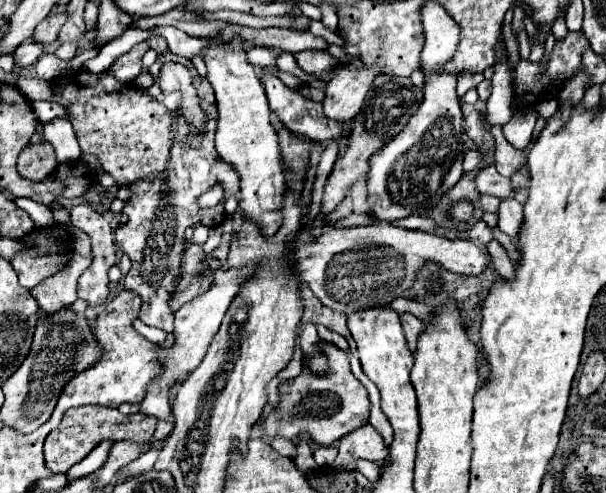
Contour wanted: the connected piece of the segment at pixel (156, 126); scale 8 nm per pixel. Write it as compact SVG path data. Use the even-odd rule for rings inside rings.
M77 69L61 75L57 79L19 79L17 87L31 99L31 101L53 101L65 107L67 119L73 123L75 137L83 153L91 153L99 159L105 173L109 173L119 185L131 185L141 179L155 179L163 171L167 171L169 153L153 153L153 147L169 149L173 143L171 127L175 123L175 115L183 115L189 133L185 143L189 147L199 147L203 141L207 115L199 107L199 97L195 87L191 85L191 77L187 71L187 79L181 85L181 105L177 111L169 111L163 103L149 97L145 89L139 89L133 83L121 83L115 79L111 71L93 75L89 71ZM89 111L89 113L87 113ZM153 111L153 113L151 113ZM163 125L163 127L161 127Z

